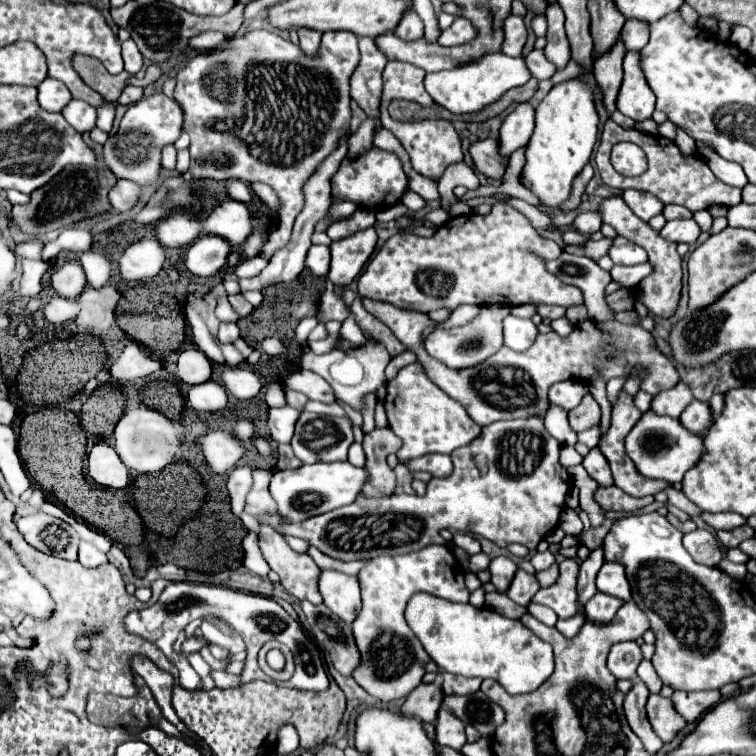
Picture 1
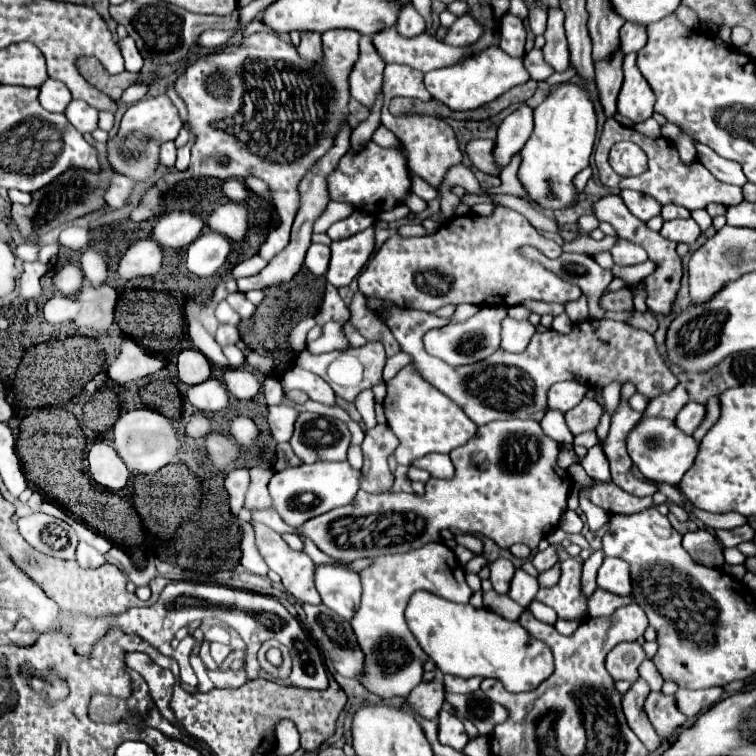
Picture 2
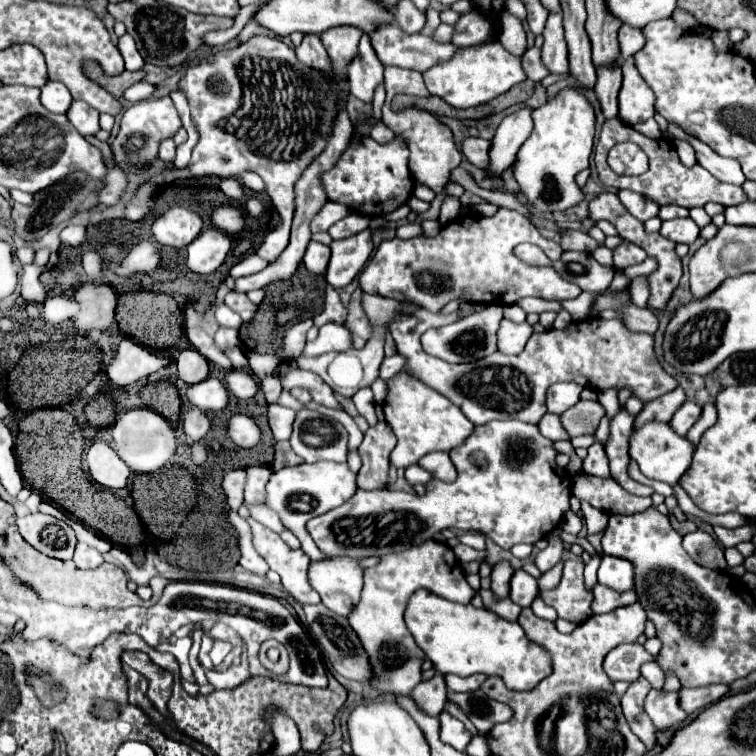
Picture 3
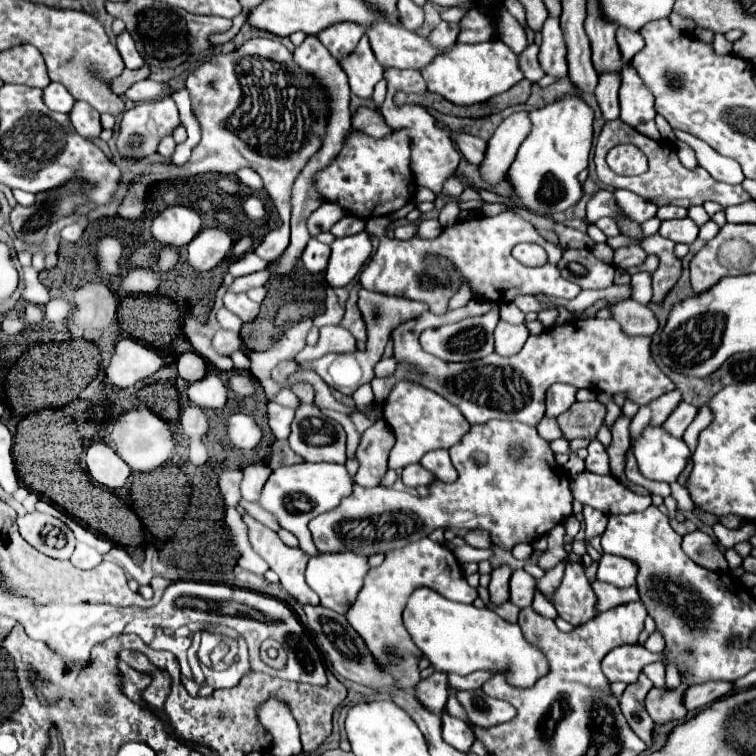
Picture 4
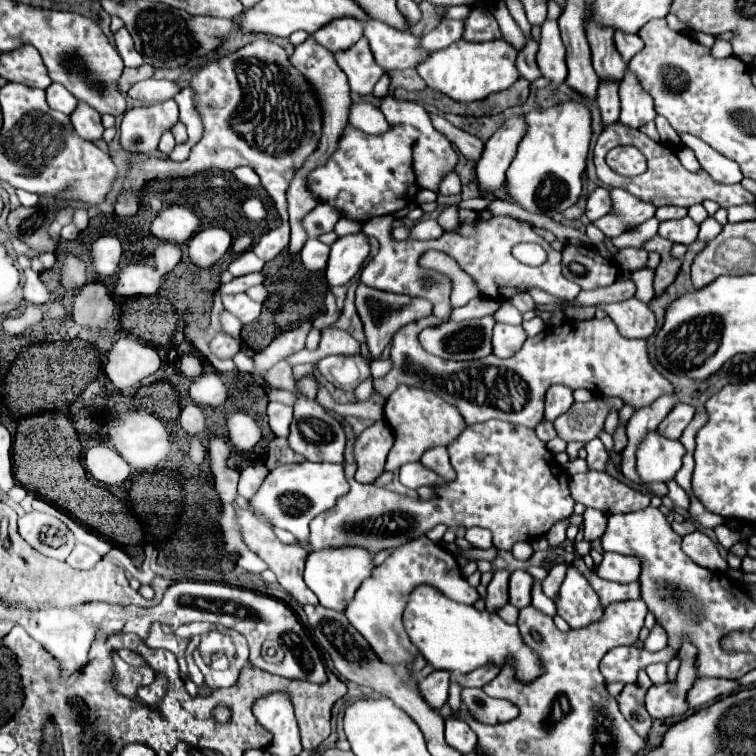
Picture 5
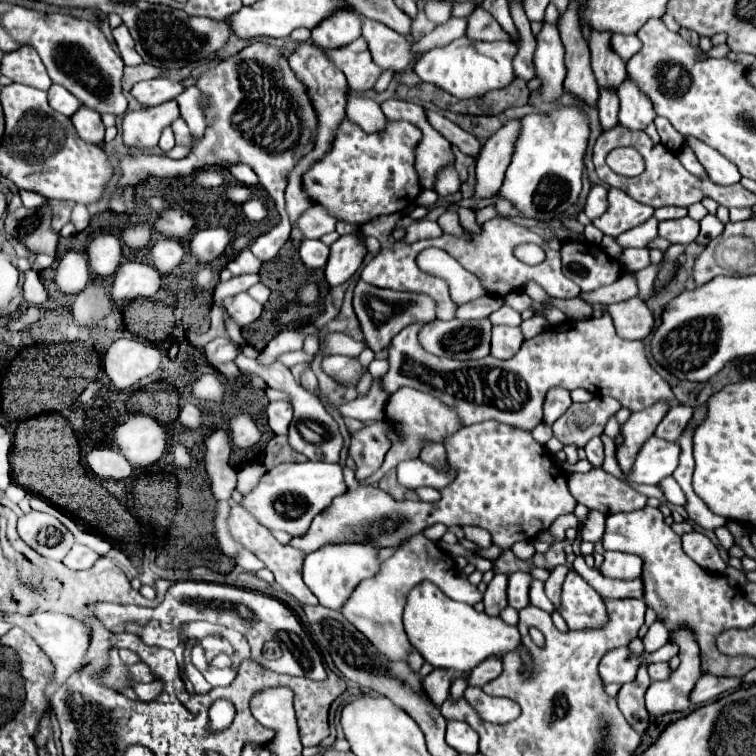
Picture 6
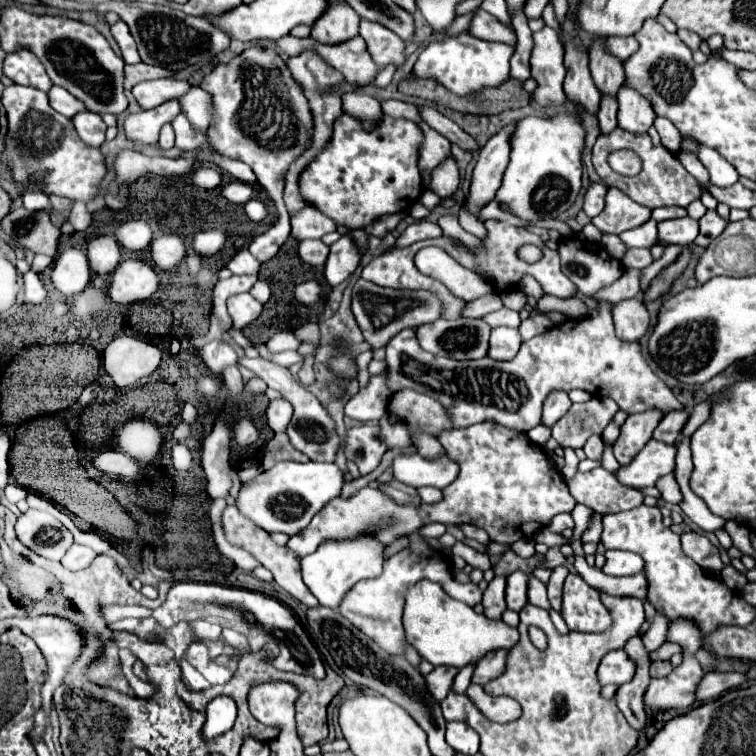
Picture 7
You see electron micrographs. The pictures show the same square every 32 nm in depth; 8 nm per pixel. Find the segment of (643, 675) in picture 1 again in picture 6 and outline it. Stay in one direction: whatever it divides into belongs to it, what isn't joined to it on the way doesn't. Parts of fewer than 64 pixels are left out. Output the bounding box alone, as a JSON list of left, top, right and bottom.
[648,662,670,680]

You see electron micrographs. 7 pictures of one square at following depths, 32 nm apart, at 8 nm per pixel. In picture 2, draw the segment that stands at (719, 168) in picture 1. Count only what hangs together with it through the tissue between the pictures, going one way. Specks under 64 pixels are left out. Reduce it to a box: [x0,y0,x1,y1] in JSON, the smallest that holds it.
[694,142,746,186]

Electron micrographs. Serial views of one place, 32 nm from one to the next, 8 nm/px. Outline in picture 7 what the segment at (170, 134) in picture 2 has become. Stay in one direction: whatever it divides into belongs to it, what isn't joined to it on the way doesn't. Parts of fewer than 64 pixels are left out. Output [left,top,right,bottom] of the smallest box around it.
[124,100,180,144]

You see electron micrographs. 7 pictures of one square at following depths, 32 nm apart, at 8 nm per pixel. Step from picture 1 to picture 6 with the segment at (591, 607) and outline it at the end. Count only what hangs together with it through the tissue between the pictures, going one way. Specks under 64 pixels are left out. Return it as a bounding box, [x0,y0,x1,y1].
[574,556,644,598]

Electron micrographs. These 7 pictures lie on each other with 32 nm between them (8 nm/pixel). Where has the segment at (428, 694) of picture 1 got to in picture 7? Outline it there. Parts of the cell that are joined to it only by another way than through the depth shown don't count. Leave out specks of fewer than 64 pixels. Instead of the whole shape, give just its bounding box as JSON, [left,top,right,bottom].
[426,668,458,702]

